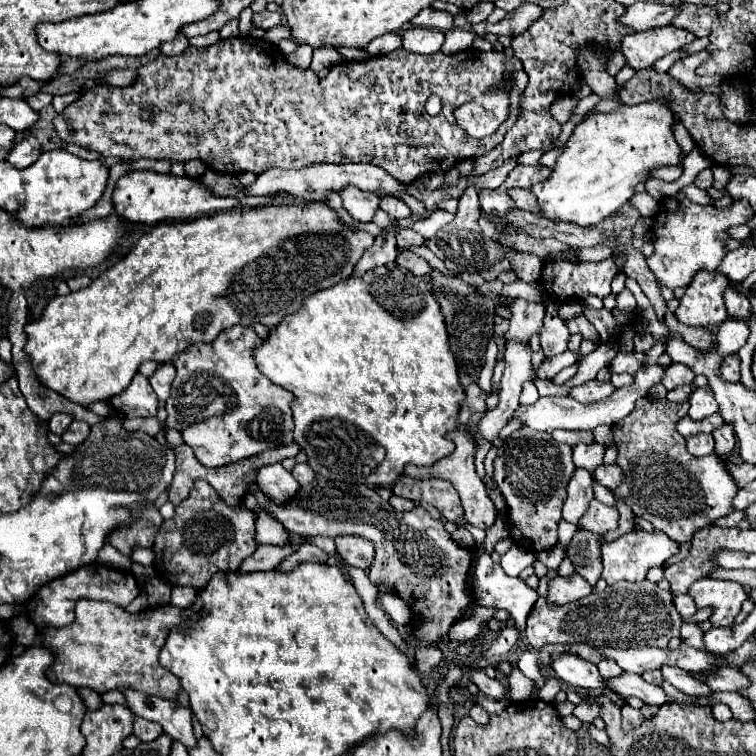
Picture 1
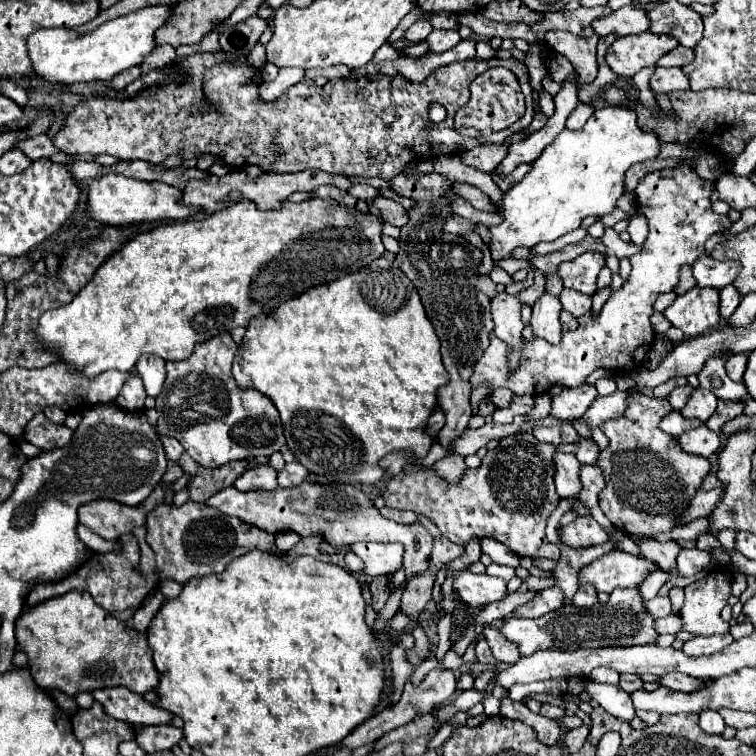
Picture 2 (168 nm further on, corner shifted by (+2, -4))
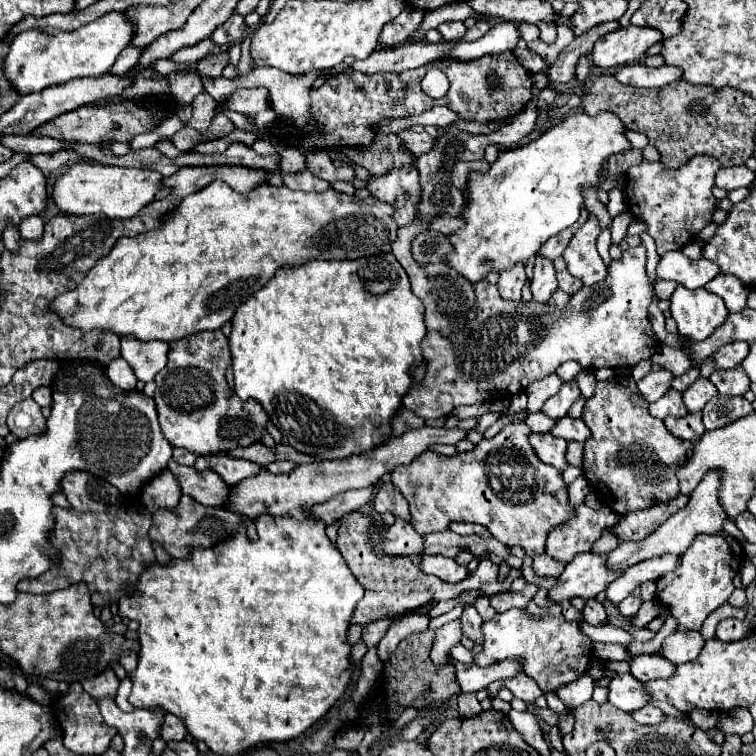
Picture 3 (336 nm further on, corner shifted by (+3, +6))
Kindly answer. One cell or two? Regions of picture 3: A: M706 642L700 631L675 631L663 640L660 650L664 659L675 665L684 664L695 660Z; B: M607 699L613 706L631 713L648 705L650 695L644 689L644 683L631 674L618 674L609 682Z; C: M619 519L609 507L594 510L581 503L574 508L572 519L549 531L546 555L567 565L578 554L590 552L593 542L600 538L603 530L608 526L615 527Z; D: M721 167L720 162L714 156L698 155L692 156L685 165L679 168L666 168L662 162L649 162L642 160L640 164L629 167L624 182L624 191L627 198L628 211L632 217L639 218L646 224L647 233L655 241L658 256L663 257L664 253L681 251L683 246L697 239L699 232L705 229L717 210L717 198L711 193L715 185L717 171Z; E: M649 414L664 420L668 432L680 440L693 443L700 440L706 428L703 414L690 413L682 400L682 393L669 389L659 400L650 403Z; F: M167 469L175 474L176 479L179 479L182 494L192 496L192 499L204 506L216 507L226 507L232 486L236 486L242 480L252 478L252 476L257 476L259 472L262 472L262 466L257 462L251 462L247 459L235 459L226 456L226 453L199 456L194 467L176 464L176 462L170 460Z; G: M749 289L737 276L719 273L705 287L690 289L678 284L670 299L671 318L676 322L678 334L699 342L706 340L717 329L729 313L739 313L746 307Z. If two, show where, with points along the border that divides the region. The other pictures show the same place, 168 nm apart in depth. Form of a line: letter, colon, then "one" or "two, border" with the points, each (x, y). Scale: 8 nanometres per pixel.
A: one
B: one
C: one
D: one
E: two, border (690, 413), (682, 416), (669, 415), (664, 421)
F: two, border (193, 467), (199, 471), (202, 469), (214, 471), (231, 486)
G: two, border (703, 287), (718, 295), (729, 312)

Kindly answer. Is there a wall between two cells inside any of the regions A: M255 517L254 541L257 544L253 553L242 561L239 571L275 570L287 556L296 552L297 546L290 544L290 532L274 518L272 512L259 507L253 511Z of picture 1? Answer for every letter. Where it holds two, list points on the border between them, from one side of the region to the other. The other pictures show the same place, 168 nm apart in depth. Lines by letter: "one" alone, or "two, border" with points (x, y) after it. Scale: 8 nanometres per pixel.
A: two, border (257, 545), (274, 545), (290, 545)

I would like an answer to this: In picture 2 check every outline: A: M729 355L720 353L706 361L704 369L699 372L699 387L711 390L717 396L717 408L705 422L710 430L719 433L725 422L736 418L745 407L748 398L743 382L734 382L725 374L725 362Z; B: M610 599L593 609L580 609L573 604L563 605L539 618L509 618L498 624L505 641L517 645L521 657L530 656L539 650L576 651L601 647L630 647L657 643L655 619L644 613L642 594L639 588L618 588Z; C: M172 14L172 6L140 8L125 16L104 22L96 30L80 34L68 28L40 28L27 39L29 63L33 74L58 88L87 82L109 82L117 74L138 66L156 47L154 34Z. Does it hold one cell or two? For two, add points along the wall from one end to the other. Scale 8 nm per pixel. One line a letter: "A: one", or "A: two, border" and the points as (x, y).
A: two, border (717, 399), (742, 399), (744, 401)
B: one
C: one

